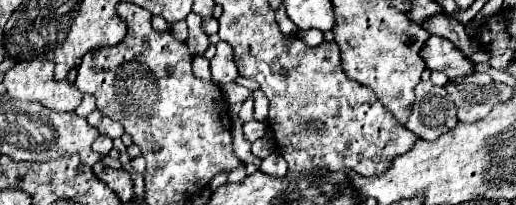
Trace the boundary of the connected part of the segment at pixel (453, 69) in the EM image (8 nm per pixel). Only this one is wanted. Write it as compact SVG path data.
M431 35L427 45L421 49L421 57L431 71L443 71L449 79L469 77L475 73L475 63L467 59L451 41Z

